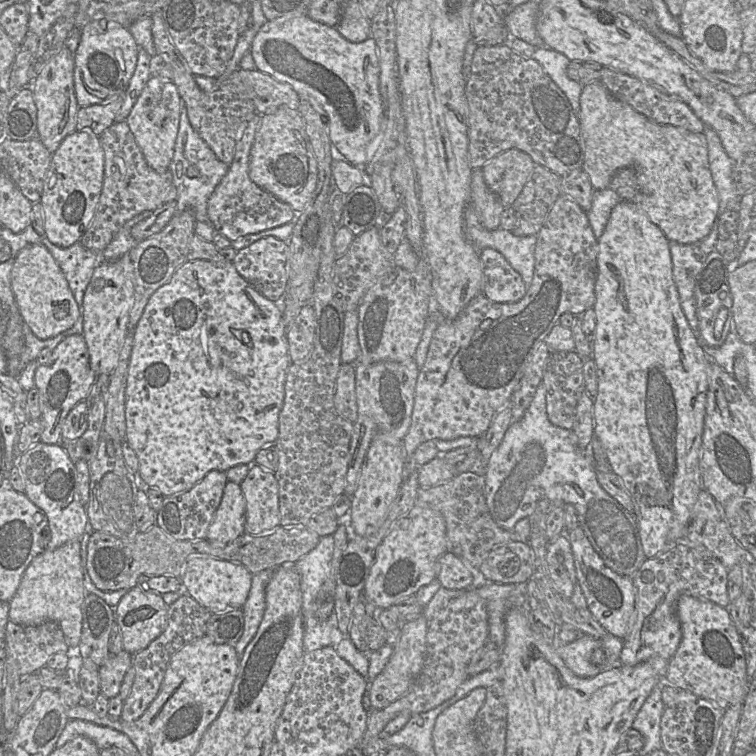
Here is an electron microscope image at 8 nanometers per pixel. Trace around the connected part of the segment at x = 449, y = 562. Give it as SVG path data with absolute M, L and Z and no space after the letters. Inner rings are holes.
M447 551L438 561L436 579L441 586L450 590L467 590L473 585L473 572L457 555Z

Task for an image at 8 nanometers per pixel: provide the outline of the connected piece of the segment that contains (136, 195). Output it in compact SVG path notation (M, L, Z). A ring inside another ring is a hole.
M126 121L113 123L99 137L105 155L103 188L94 218L80 242L90 250L103 252L126 222L145 211L158 209L162 205L162 191L174 183L170 170L158 173L148 165Z

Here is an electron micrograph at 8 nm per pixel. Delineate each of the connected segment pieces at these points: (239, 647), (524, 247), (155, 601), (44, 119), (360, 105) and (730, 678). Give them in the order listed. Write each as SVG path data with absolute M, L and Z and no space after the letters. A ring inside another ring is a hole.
M267 569L257 574L252 574L251 589L242 607L244 614L244 630L240 639L234 646L239 657L242 656L245 648L254 638L263 619L266 606L265 589L273 572L274 569Z
M473 205L464 212L464 233L466 239L479 251L492 248L500 252L509 264L521 275L525 285L532 283L535 271L535 250L537 236L515 236L511 231L498 228L484 228Z
M137 585L128 590L114 610L121 632L123 650L134 655L156 639L167 626L168 607L162 595L149 591L147 586L139 587Z
M64 46L61 51L53 56L42 68L41 72L37 76L37 78L33 81L32 86L26 86L31 87L33 91L34 101L37 107L37 134L36 136L42 141L42 143L45 145L45 147L51 152L54 153L61 142L64 140L64 138L69 135L70 133L74 132L76 129L77 124L77 112L80 106L77 103L76 94L75 94L75 87L74 87L74 68L75 68L75 56L72 51L70 51L66 46Z
M308 15L267 20L255 35L251 53L256 69L288 83L301 98L314 99L324 112L333 146L347 161L360 170L370 161L367 147L381 131L384 104L379 91L380 66L377 45L373 38L359 43L345 39L335 27L311 19Z
M683 595L677 602L676 613L682 638L662 681L707 699L723 710L743 704L749 690L746 658L728 609L708 600Z

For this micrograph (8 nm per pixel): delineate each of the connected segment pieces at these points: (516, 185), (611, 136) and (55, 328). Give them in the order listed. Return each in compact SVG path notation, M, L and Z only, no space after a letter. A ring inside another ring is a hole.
M512 148L488 161L481 172L489 190L508 208L522 192L535 166L527 153Z
M600 81L583 86L579 118L585 148L582 169L588 174L595 190L607 189L617 170L634 167L637 171L640 194L632 203L645 212L669 241L696 244L710 233L719 216L721 204L709 166L708 143L704 133L658 124L615 98Z
M31 244L19 251L11 270L11 285L23 321L39 339L65 332L81 316L81 308L64 273L50 251L41 244Z

